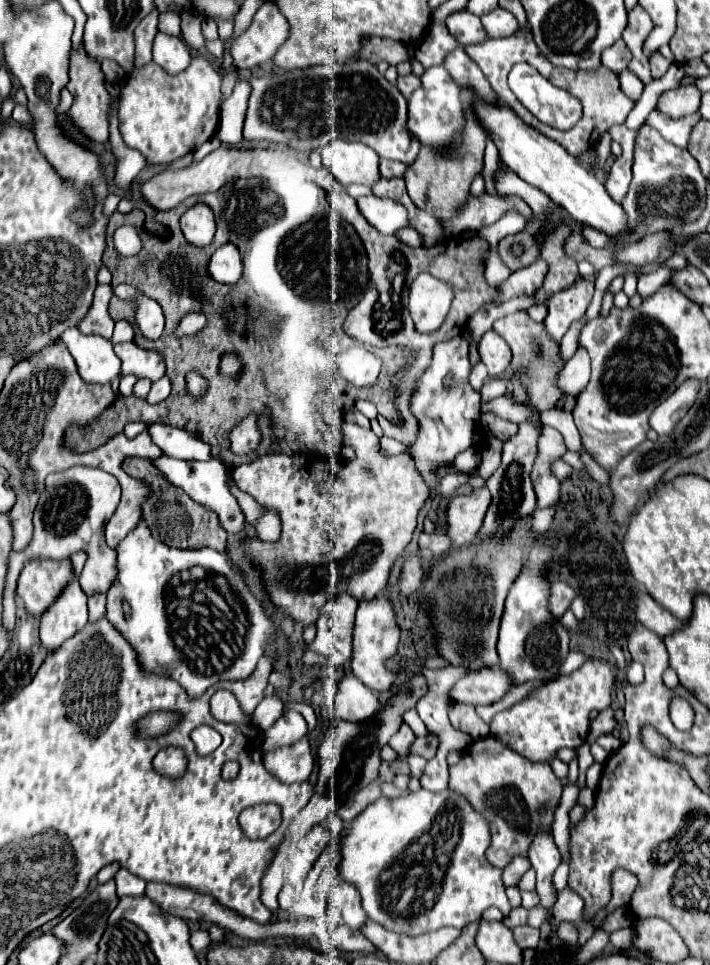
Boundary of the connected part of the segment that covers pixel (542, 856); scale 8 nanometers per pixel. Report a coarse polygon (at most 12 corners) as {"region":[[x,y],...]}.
{"region":[[553,834],[535,836],[527,858],[537,870],[541,904],[557,898],[551,874],[561,864]]}

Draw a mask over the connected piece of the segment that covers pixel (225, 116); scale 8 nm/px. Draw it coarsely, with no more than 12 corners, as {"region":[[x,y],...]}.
{"region":[[239,78],[221,106],[215,134],[225,146],[243,140],[249,82]]}

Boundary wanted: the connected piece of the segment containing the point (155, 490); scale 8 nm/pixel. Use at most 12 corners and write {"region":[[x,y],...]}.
{"region":[[151,460],[123,470],[151,490],[141,504],[153,538],[171,548],[225,550],[215,512],[169,484]]}

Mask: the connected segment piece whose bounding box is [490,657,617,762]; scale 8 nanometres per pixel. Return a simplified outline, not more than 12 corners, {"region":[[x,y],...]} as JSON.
{"region":[[589,657],[495,715],[490,733],[529,760],[587,740],[615,666]]}

